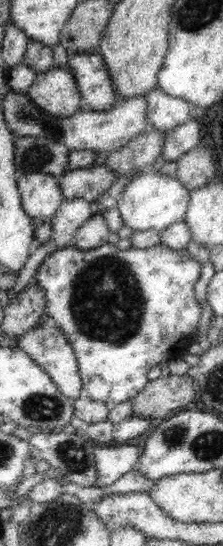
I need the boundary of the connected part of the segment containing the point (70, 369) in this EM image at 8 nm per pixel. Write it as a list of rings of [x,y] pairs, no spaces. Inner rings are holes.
[[[51,322],[39,323],[18,339],[17,347],[26,352],[28,357],[33,358],[34,362],[37,362],[49,373],[49,377],[64,396],[72,399],[77,399],[80,396],[80,390],[83,386],[76,356],[70,347],[69,338],[56,324]]]

